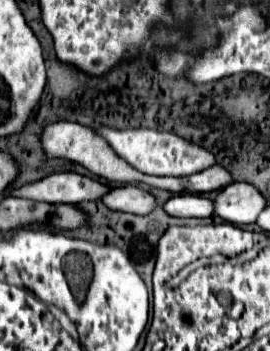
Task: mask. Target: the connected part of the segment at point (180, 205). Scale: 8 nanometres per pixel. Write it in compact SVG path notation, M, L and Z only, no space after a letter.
M173 195L163 209L173 217L213 217L213 203L203 195Z

